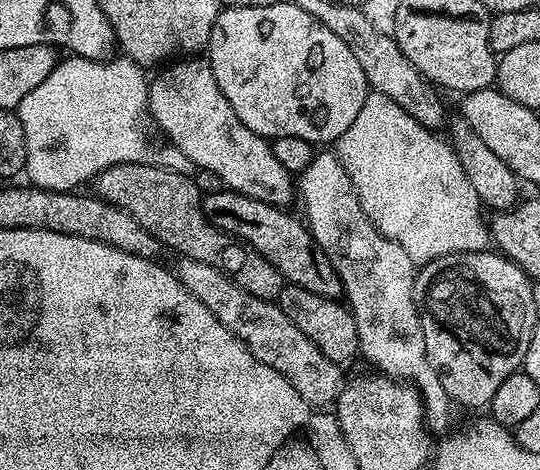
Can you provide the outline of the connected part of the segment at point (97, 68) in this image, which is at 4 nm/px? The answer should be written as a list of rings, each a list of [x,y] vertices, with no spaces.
[[[74,55],[60,60],[59,66],[53,71],[49,71],[49,79],[44,79],[38,87],[33,87],[33,91],[29,91],[29,95],[25,95],[25,99],[21,99],[19,108],[17,110],[19,118],[21,119],[21,127],[25,127],[25,151],[28,153],[107,153],[107,161],[113,161],[116,165],[121,163],[141,163],[142,165],[156,165],[162,169],[172,169],[177,171],[177,175],[185,175],[186,177],[195,177],[197,170],[195,164],[170,143],[162,143],[158,145],[157,142],[151,141],[151,137],[147,134],[147,129],[143,126],[143,117],[148,116],[149,110],[147,108],[147,90],[149,88],[149,77],[146,77],[144,66],[137,64],[126,55],[116,56],[110,61],[90,61],[84,57],[77,57]]]

